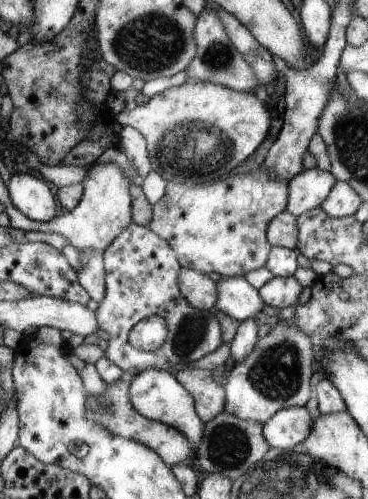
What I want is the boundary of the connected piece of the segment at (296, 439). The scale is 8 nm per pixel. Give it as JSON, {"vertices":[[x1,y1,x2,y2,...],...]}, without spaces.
{"vertices":[[306,406,288,407,264,423,262,434,271,448,292,450,309,437,314,424,315,418]]}

